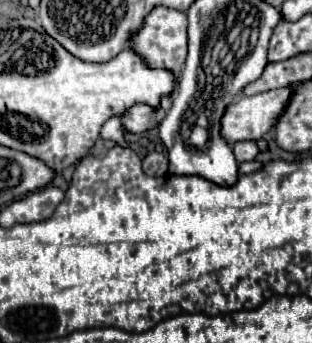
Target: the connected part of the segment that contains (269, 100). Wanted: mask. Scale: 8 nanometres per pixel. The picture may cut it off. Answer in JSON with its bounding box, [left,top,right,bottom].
[221,88,289,146]

